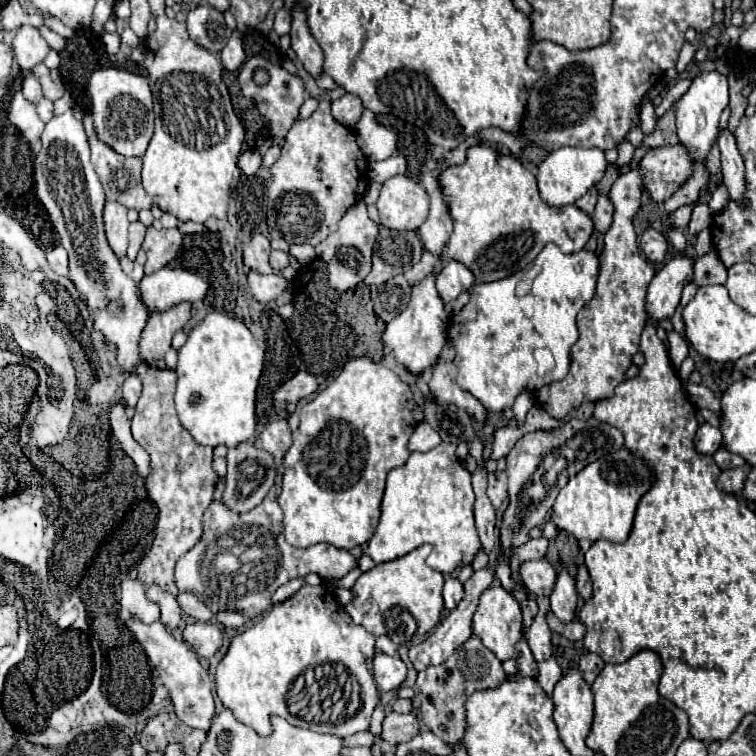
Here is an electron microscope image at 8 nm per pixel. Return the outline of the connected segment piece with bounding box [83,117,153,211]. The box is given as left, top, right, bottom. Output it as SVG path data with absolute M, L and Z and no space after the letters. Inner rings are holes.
M83 119L85 125L85 133L89 137L89 145L91 145L91 163L105 187L107 199L119 201L129 209L151 209L153 207L153 199L145 193L145 189L141 187L141 159L139 157L123 157L119 153L115 153L115 149L111 149L109 145L103 145L103 141L99 141L95 127L93 127L93 119Z

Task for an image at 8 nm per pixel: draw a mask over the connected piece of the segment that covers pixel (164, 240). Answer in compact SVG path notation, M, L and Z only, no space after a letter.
M147 229L143 251L147 253L145 273L153 273L157 269L163 269L181 249L183 235L177 229Z

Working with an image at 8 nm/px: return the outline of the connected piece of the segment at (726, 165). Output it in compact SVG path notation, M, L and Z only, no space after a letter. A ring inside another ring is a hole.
M727 129L719 135L719 147L721 147L721 171L723 171L723 183L729 193L729 201L739 201L739 205L747 205L743 201L743 193L747 191L745 183L745 165L737 151L735 137Z

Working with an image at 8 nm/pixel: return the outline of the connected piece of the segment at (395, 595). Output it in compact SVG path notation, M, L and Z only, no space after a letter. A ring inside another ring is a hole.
M421 545L395 561L379 563L371 571L363 573L351 587L355 593L353 601L345 607L351 619L357 625L363 625L375 637L391 637L397 645L425 637L441 621L445 611L441 595L445 577L425 563L431 549L431 545Z

